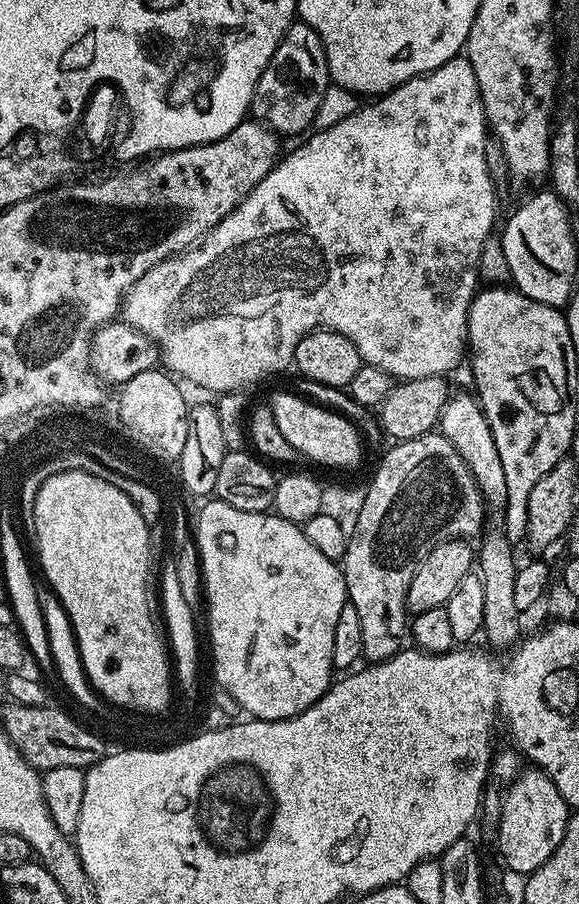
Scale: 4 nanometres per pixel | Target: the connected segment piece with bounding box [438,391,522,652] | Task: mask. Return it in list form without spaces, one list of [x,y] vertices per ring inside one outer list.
[[[453,391],[448,397],[446,406],[440,415],[438,431],[452,443],[454,450],[458,450],[468,469],[474,477],[476,485],[483,495],[485,515],[484,530],[481,535],[480,548],[476,552],[476,564],[485,587],[485,613],[482,629],[484,638],[493,645],[493,649],[513,647],[519,641],[520,620],[522,614],[517,610],[514,601],[515,575],[518,562],[512,556],[512,546],[506,536],[506,522],[504,516],[508,506],[508,490],[510,483],[504,476],[504,468],[500,462],[498,448],[494,446],[494,434],[486,422],[486,414],[480,408],[480,402],[471,391]]]

